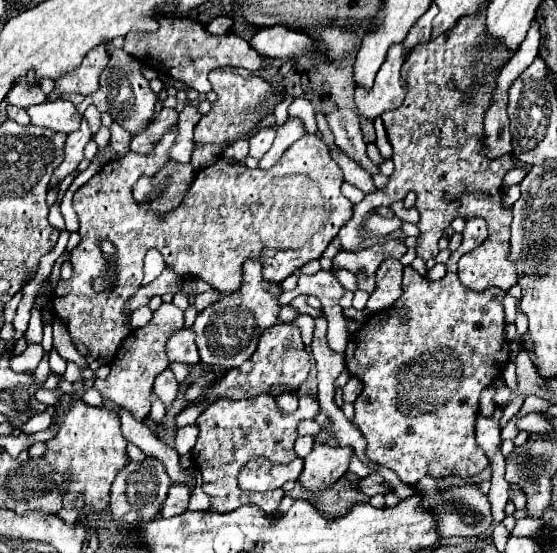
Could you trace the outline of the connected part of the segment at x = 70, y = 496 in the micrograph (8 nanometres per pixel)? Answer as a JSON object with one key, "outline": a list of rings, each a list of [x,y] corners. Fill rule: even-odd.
{"outline":[[[63,396],[55,406],[57,416],[55,424],[59,424],[59,432],[53,440],[47,442],[47,454],[43,456],[57,472],[71,472],[73,480],[65,494],[65,508],[73,508],[75,494],[85,496],[85,504],[101,512],[109,506],[111,484],[117,472],[127,464],[125,446],[127,440],[121,434],[119,416],[107,408],[93,408],[83,400],[71,400],[71,396]]]}

